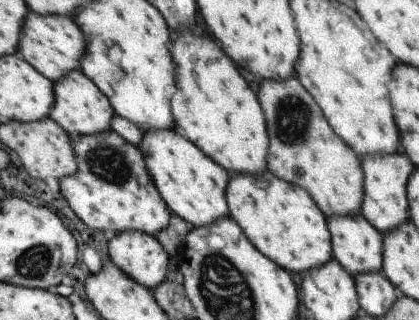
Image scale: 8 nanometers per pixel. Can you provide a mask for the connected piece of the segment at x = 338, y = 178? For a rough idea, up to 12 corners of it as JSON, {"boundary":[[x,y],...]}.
{"boundary":[[295,75],[261,81],[268,169],[359,214],[360,158]]}

